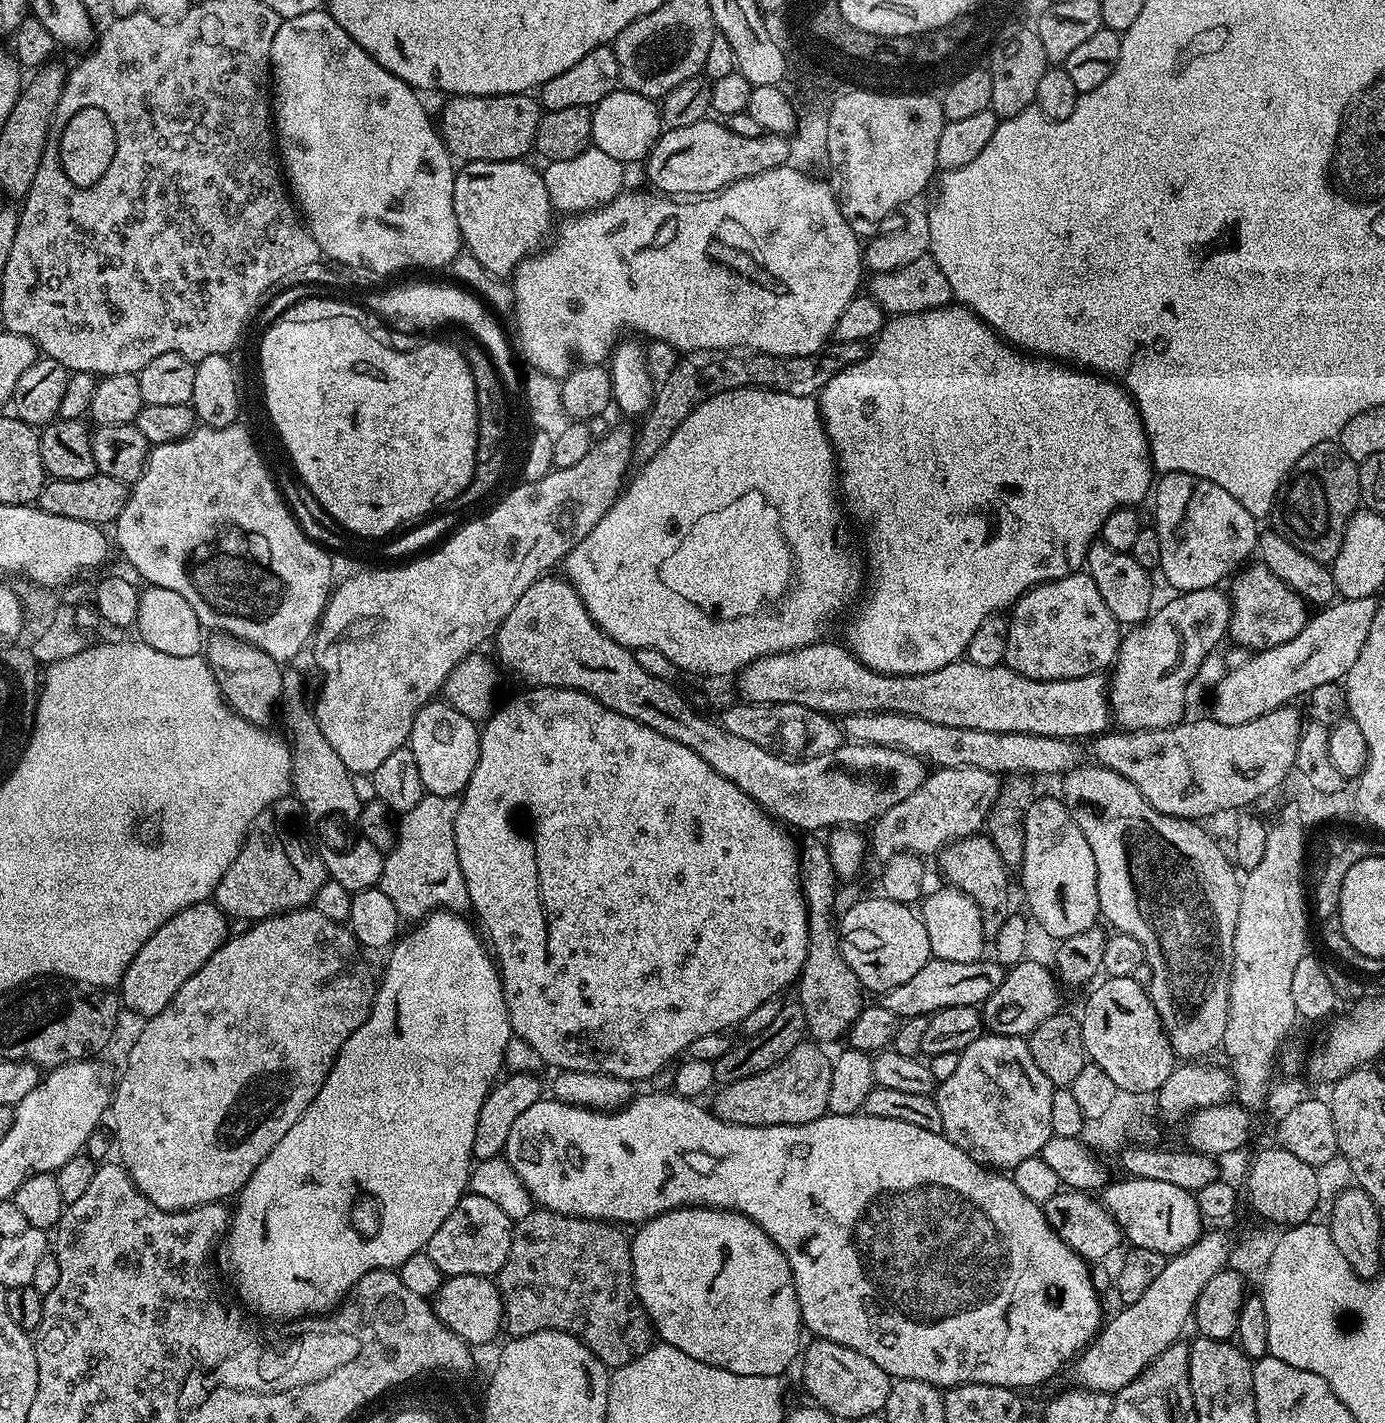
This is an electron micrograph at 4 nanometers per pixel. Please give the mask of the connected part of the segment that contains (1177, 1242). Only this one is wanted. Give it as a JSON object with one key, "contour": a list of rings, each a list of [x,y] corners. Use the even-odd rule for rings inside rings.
{"contour":[[[1125,1178],[1108,1184],[1102,1192],[1102,1203],[1122,1229],[1127,1243],[1134,1248],[1161,1252],[1165,1258],[1185,1252],[1202,1235],[1202,1217],[1196,1197],[1169,1182],[1151,1178]]]}

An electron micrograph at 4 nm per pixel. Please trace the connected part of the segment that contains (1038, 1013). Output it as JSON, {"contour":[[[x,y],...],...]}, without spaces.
{"contour":[[[1025,958],[1020,963],[1011,965],[1004,973],[1002,986],[998,986],[998,990],[994,990],[994,994],[990,994],[990,998],[984,1001],[982,1015],[989,1033],[1027,1038],[1039,1024],[1046,1022],[1046,1018],[1061,1011],[1061,985],[1053,969],[1043,968],[1038,961],[1032,959]]]}

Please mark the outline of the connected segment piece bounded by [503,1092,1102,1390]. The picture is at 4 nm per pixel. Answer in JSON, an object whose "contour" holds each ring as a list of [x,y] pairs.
{"contour":[[[652,1092],[649,1096],[637,1095],[635,1099],[624,1105],[623,1108],[614,1111],[593,1110],[590,1108],[580,1108],[576,1104],[564,1104],[555,1098],[541,1098],[538,1102],[534,1102],[534,1106],[530,1106],[530,1110],[522,1110],[522,1114],[518,1114],[518,1124],[510,1126],[510,1138],[506,1138],[506,1146],[503,1150],[503,1155],[508,1161],[508,1165],[518,1174],[518,1178],[528,1188],[533,1201],[537,1205],[543,1206],[549,1212],[557,1212],[558,1214],[566,1214],[567,1216],[584,1216],[588,1220],[607,1220],[609,1222],[619,1222],[621,1225],[639,1226],[645,1220],[652,1220],[655,1216],[661,1216],[664,1212],[672,1212],[676,1208],[686,1208],[689,1206],[704,1205],[710,1208],[723,1208],[725,1210],[735,1210],[741,1212],[744,1216],[748,1216],[756,1223],[760,1229],[768,1235],[768,1237],[776,1243],[782,1250],[782,1254],[787,1258],[788,1265],[792,1271],[794,1278],[794,1286],[796,1287],[796,1297],[798,1298],[798,1306],[800,1307],[800,1319],[803,1327],[808,1328],[813,1333],[813,1337],[821,1340],[829,1340],[830,1342],[838,1342],[842,1346],[846,1346],[850,1350],[858,1350],[858,1354],[862,1354],[866,1358],[870,1358],[870,1362],[874,1362],[874,1366],[878,1366],[889,1378],[896,1380],[917,1380],[918,1382],[926,1382],[932,1384],[937,1390],[947,1390],[956,1387],[958,1384],[989,1384],[990,1386],[1006,1386],[1007,1388],[1015,1388],[1017,1390],[1025,1390],[1024,1388],[1032,1388],[1035,1384],[1044,1384],[1064,1363],[1075,1361],[1076,1357],[1088,1347],[1096,1338],[1096,1333],[1102,1327],[1102,1319],[1100,1320],[1100,1296],[1096,1293],[1096,1288],[1092,1285],[1092,1276],[1088,1273],[1090,1268],[1089,1261],[1083,1260],[1070,1246],[1066,1246],[1066,1242],[1062,1242],[1060,1235],[1050,1226],[1047,1216],[1044,1214],[1043,1207],[1039,1203],[1032,1201],[1018,1188],[1011,1175],[1005,1174],[1000,1170],[993,1170],[991,1167],[979,1164],[974,1158],[970,1158],[953,1142],[950,1142],[947,1137],[938,1132],[930,1130],[922,1130],[922,1126],[913,1126],[910,1122],[897,1122],[894,1118],[874,1118],[857,1114],[854,1116],[834,1116],[825,1114],[820,1116],[814,1122],[806,1122],[805,1124],[779,1124],[778,1126],[738,1126],[737,1124],[727,1124],[722,1122],[716,1116],[715,1112],[707,1107],[703,1108],[703,1103],[687,1100],[684,1096],[675,1094],[667,1094],[663,1096],[660,1092]]]}

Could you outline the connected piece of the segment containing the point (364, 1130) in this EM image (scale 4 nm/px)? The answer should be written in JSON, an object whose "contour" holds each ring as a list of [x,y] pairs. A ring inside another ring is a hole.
{"contour":[[[437,910],[423,922],[417,923],[413,932],[405,931],[391,945],[387,953],[388,965],[384,968],[384,981],[379,981],[366,1022],[362,1022],[362,1026],[358,1026],[358,1030],[354,1030],[354,1034],[346,1038],[314,1102],[310,1102],[298,1122],[294,1122],[294,1126],[286,1130],[282,1142],[278,1142],[278,1146],[270,1150],[270,1154],[256,1167],[254,1174],[250,1174],[250,1178],[235,1197],[236,1213],[231,1213],[230,1227],[222,1240],[224,1249],[220,1252],[220,1268],[226,1275],[232,1276],[232,1284],[246,1307],[253,1308],[264,1316],[281,1316],[281,1321],[284,1322],[333,1311],[366,1274],[379,1268],[399,1269],[400,1264],[410,1258],[410,1254],[425,1251],[430,1238],[434,1238],[434,1233],[438,1231],[438,1226],[442,1226],[442,1222],[450,1218],[450,1210],[454,1210],[454,1206],[458,1206],[460,1199],[469,1191],[474,1167],[472,1147],[478,1110],[482,1110],[482,1102],[501,1075],[506,1042],[513,1040],[514,1033],[508,1020],[504,987],[497,965],[489,949],[480,945],[479,938],[463,920],[455,912]]]}

